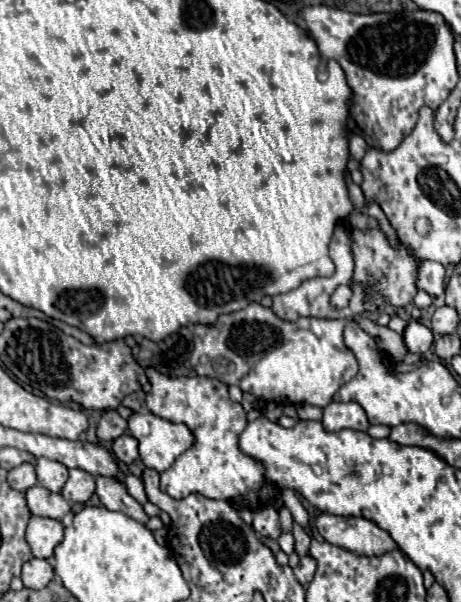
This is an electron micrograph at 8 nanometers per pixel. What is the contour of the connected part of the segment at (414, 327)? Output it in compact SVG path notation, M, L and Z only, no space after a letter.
M410 321L404 331L404 343L410 353L426 353L432 345L432 331L420 321Z

